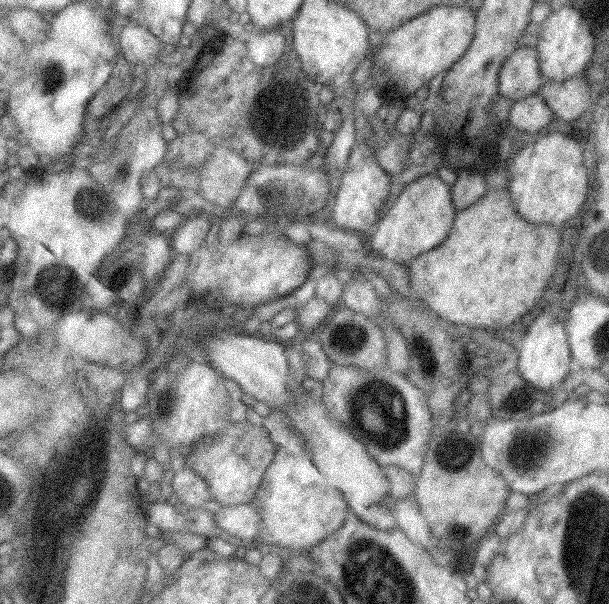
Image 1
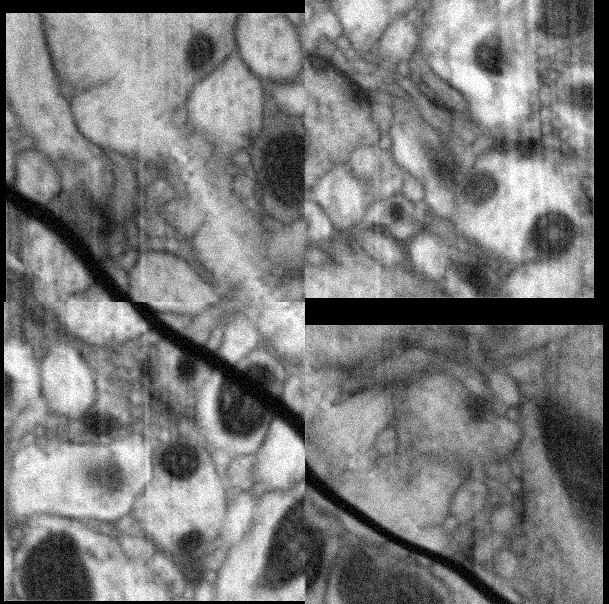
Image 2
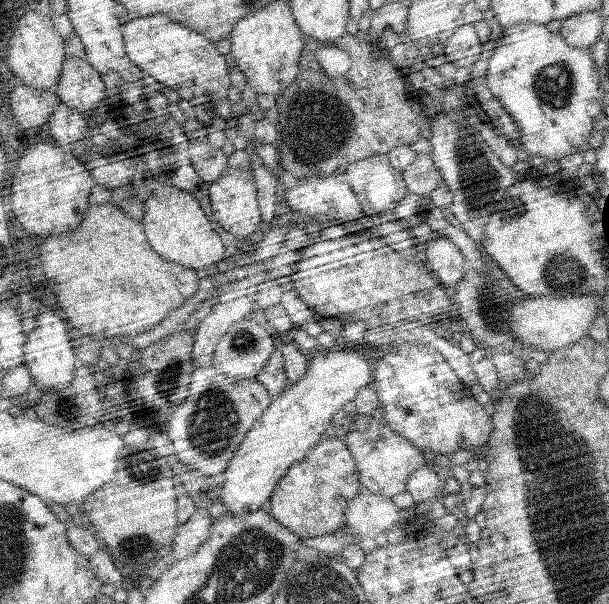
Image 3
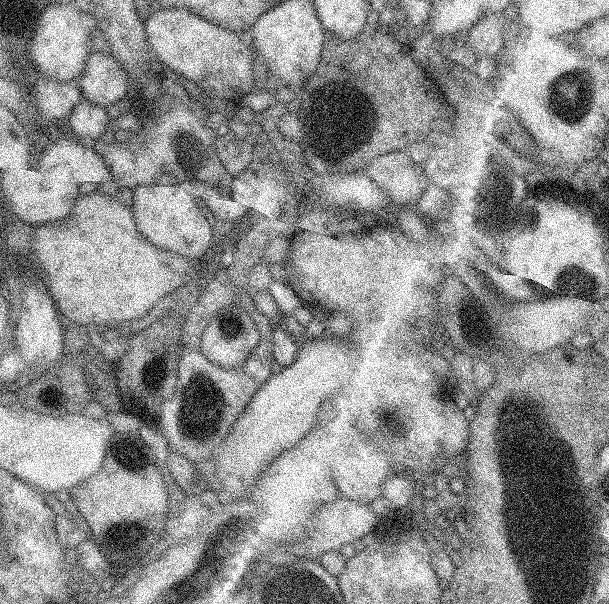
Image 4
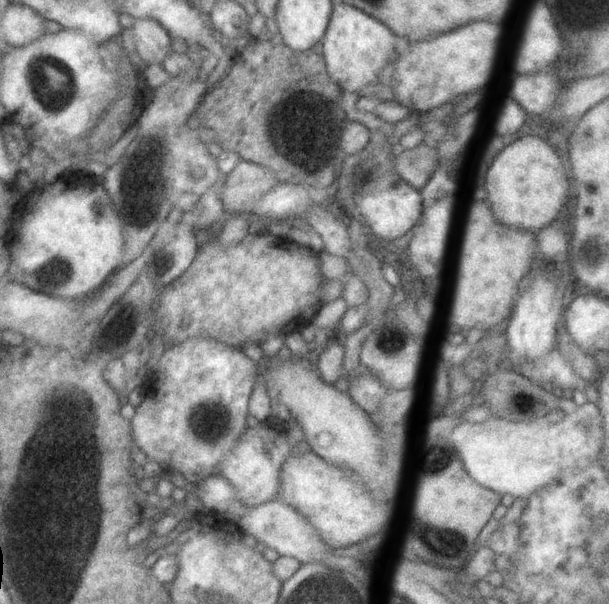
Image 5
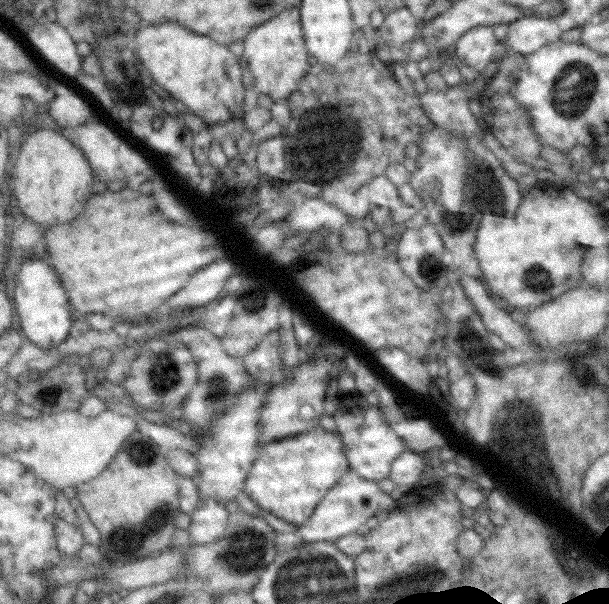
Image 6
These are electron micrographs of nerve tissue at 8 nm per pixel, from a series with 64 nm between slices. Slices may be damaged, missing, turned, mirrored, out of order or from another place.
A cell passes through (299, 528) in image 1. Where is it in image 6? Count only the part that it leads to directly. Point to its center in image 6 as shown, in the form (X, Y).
(288, 477)

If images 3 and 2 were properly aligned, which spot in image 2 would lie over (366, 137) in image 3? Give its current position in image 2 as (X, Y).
(324, 149)

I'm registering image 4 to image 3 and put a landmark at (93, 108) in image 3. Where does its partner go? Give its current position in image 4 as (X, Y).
(114, 103)

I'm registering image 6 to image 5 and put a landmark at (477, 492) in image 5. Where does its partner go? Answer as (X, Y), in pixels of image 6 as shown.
(98, 486)

